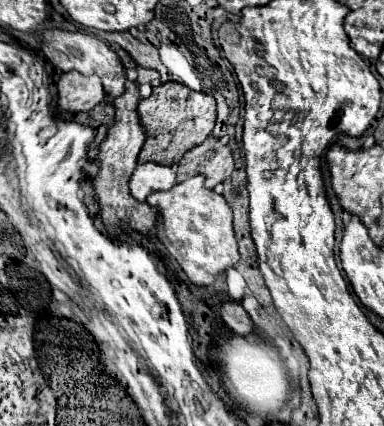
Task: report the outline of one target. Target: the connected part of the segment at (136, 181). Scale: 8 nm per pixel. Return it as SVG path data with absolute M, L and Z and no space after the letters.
M154 162L138 164L130 176L130 194L144 202L156 190L170 190L176 184L176 172L170 166L160 166Z

